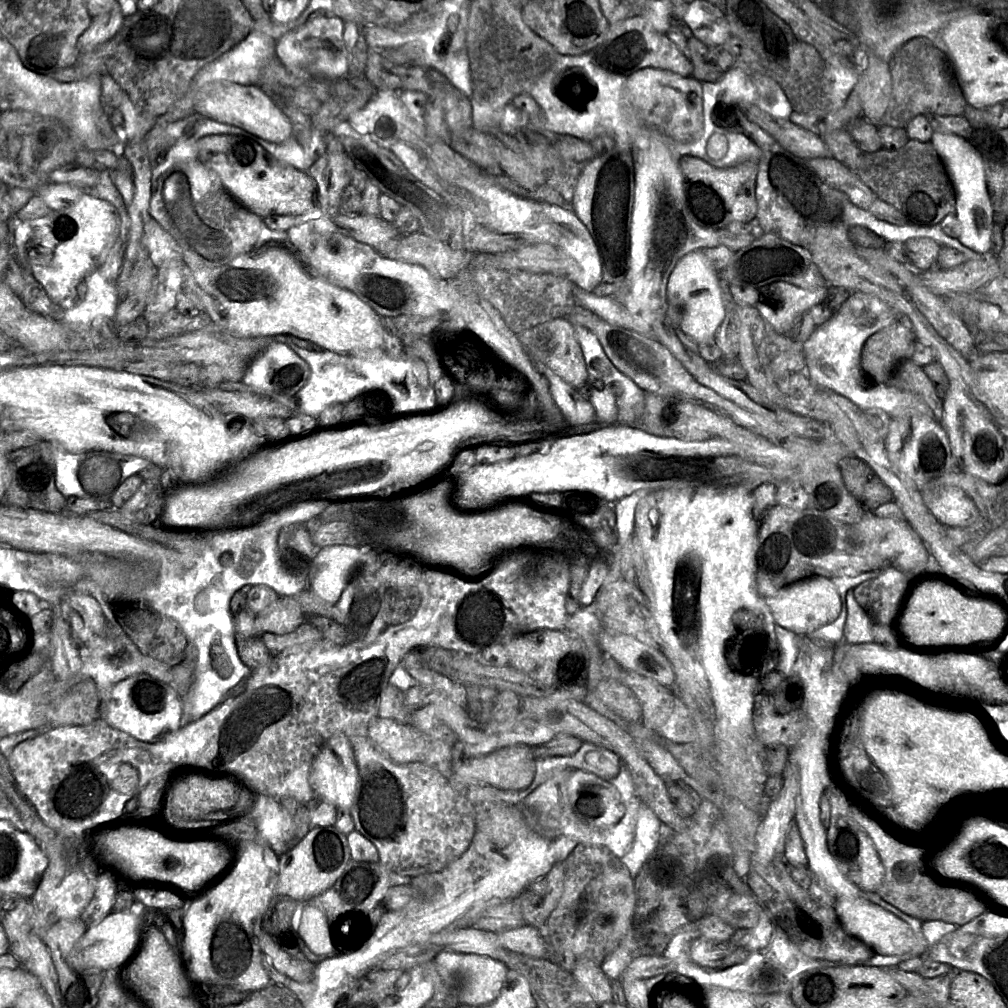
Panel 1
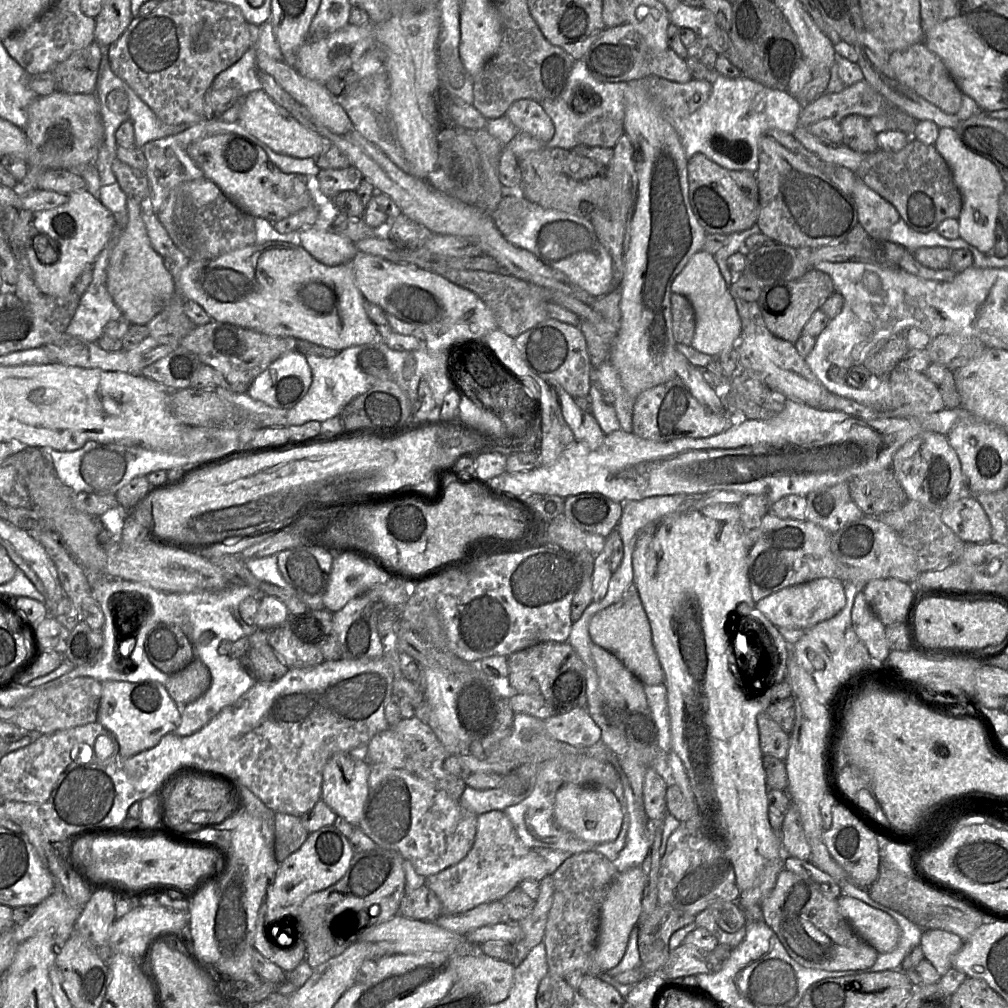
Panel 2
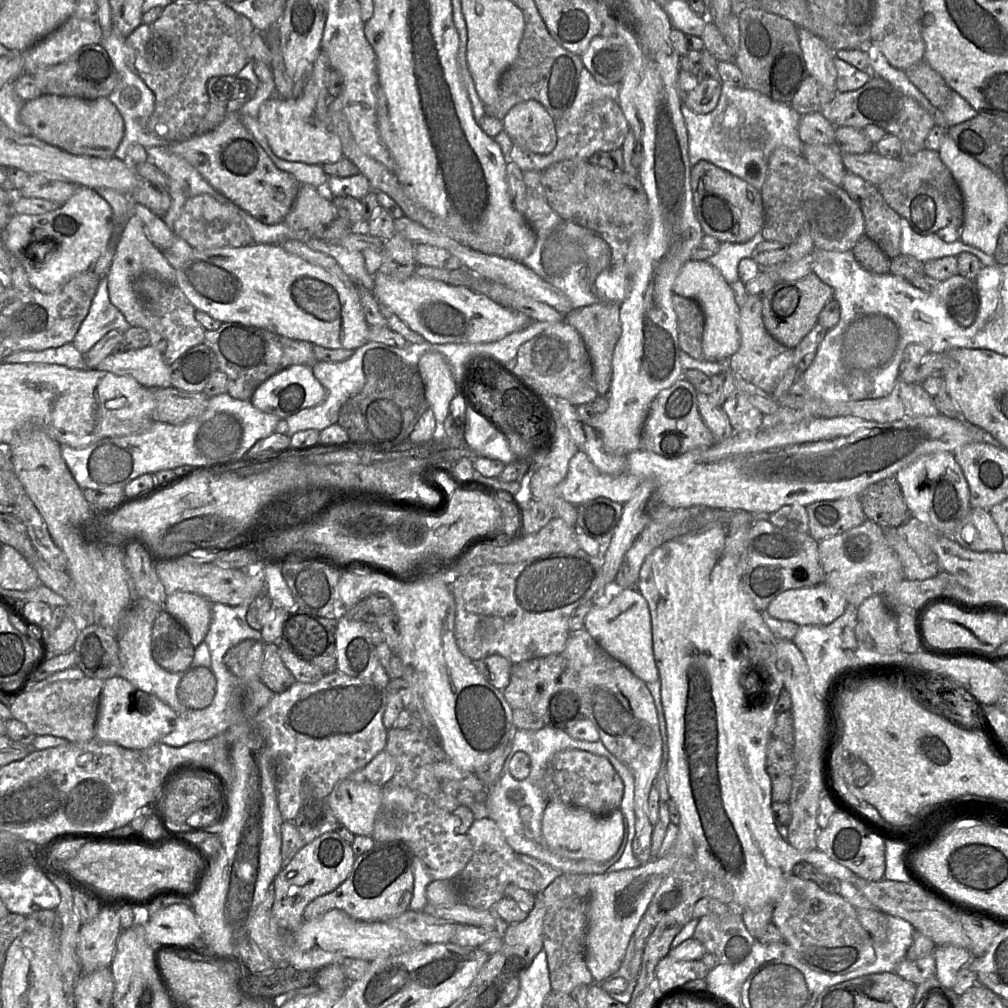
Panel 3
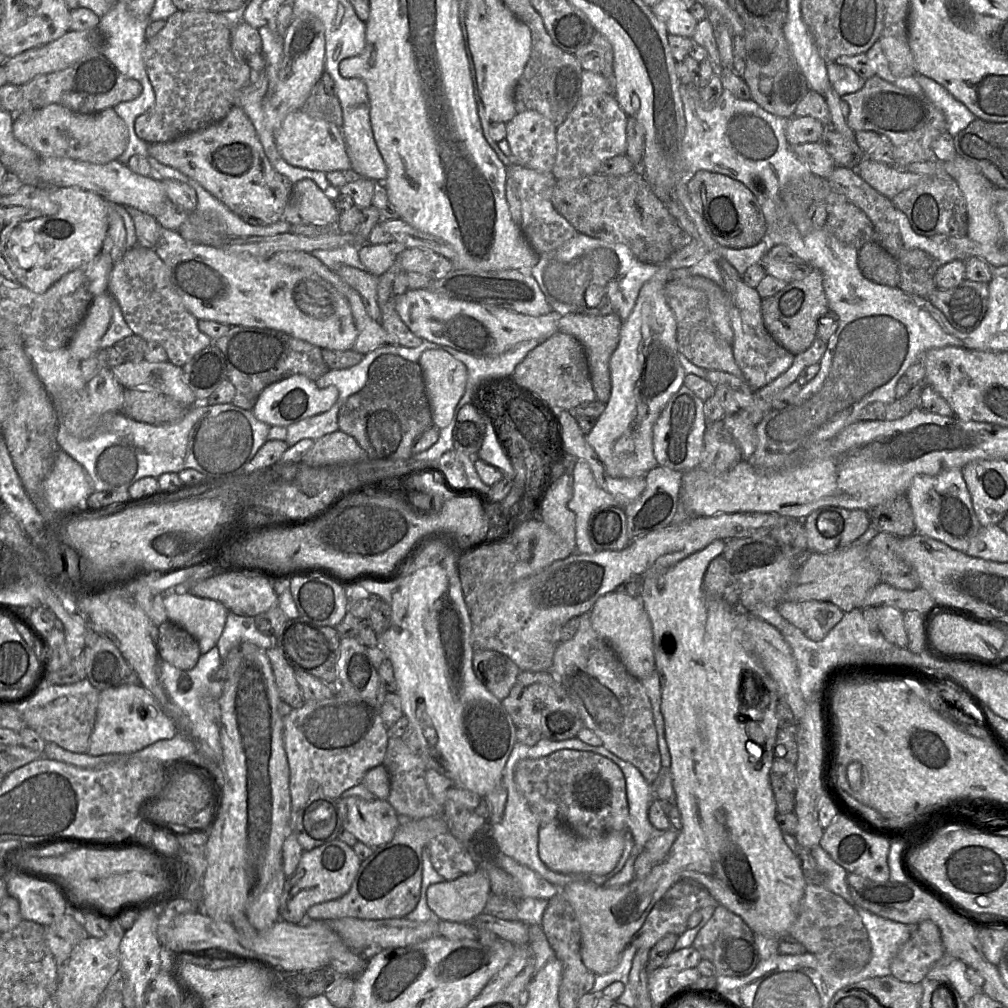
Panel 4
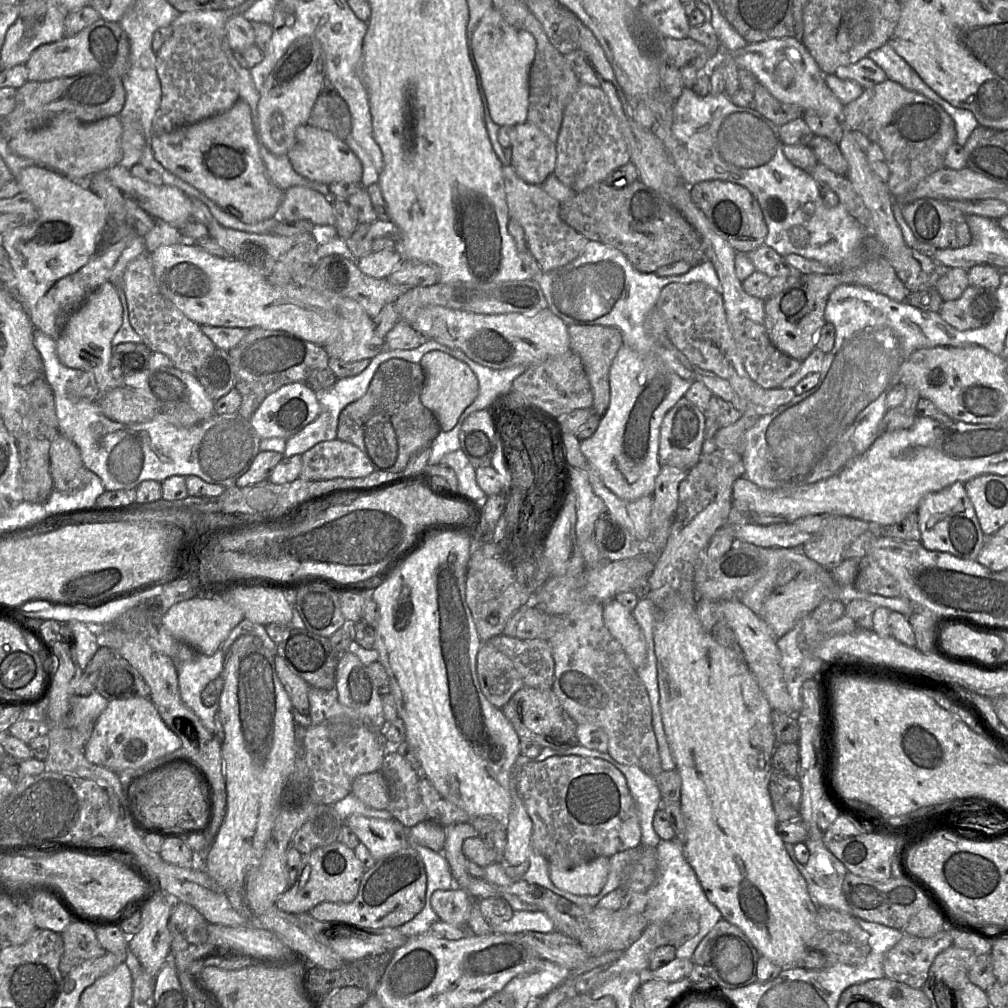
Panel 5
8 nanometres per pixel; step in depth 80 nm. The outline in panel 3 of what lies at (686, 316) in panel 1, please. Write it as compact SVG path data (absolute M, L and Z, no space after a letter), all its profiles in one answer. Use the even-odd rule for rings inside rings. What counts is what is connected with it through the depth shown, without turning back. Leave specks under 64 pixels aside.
M689 260L673 284L673 293L691 298L700 305L705 316L702 349L707 360L729 360L740 346L740 308L730 285L721 273L706 260Z

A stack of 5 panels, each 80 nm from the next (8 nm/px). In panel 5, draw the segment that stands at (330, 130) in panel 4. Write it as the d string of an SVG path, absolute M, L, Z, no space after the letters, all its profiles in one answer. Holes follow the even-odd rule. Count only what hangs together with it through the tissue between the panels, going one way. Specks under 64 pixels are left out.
M309 124L296 130L296 142L287 157L297 173L313 182L330 185L335 182L361 184L363 168L361 161L350 147L333 133Z

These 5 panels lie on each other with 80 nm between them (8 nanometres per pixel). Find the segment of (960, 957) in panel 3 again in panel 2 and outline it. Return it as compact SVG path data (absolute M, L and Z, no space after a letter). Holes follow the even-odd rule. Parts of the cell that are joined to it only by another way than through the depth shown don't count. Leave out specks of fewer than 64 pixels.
M923 929L920 946L942 976L952 967L954 955L962 948L964 940L955 933L943 929Z

